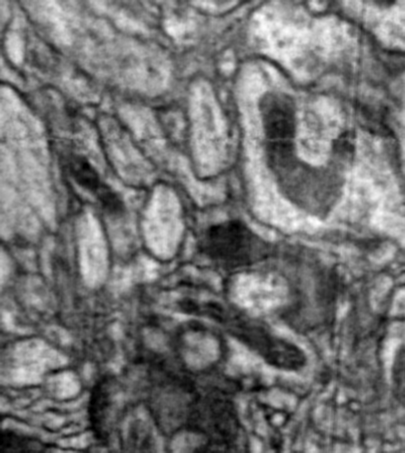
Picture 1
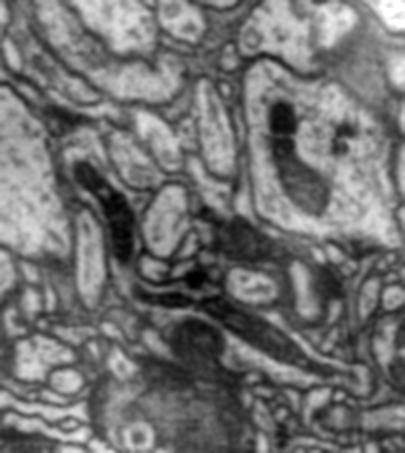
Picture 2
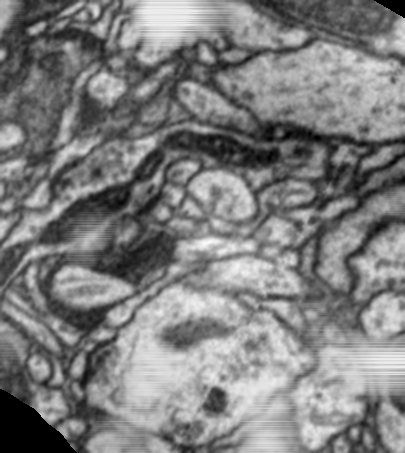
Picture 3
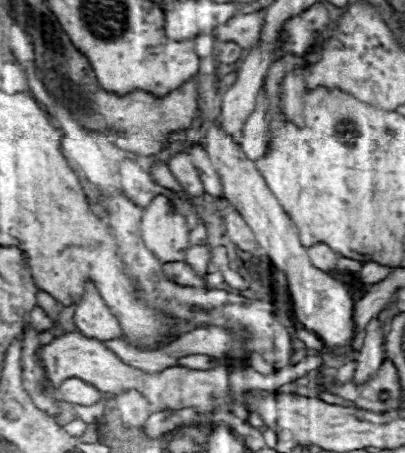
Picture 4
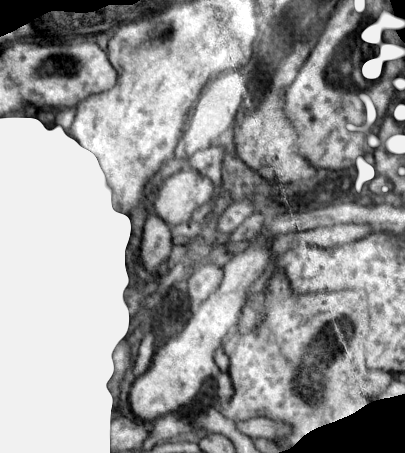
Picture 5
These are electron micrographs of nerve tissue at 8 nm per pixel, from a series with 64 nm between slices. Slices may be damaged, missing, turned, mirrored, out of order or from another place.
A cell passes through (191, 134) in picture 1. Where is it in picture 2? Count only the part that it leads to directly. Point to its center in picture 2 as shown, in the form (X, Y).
(219, 144)

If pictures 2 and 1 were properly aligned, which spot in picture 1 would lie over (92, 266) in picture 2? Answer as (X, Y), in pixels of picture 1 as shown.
(95, 267)

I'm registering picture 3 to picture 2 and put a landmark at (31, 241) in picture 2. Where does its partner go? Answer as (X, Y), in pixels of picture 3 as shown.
(273, 73)

